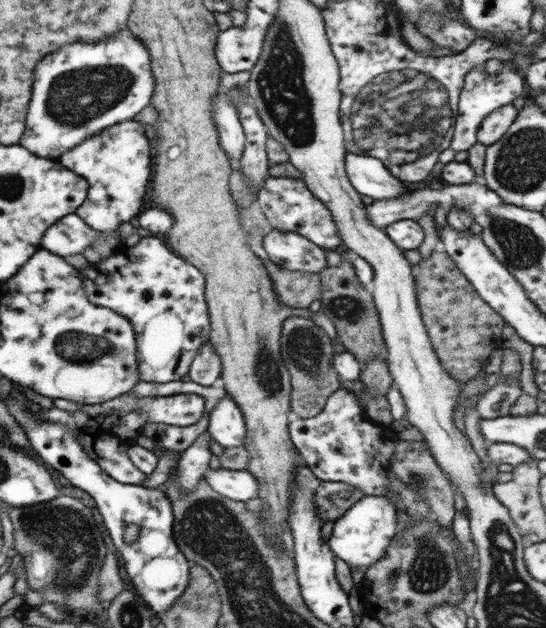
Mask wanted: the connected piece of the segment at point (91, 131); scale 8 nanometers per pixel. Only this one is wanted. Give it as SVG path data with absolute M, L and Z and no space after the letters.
M129 29L95 43L67 43L55 50L53 55L47 54L45 63L37 67L37 83L32 83L33 107L28 107L29 131L25 131L25 139L20 140L20 145L43 159L59 160L65 151L81 145L85 139L116 123L133 120L152 101L156 83L150 63L146 45Z

